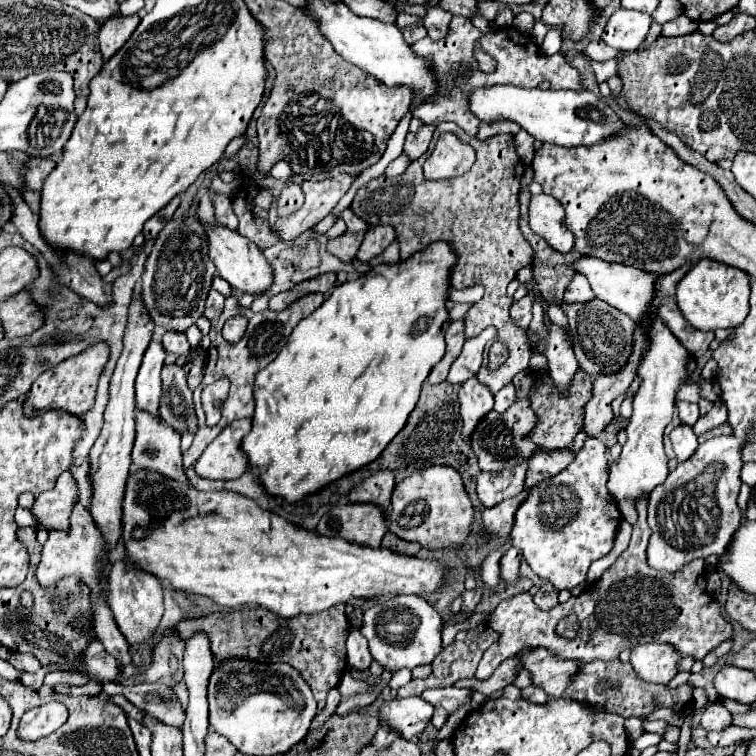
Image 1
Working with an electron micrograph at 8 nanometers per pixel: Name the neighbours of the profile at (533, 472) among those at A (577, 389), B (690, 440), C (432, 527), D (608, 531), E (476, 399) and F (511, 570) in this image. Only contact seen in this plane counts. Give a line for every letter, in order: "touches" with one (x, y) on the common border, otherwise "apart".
A: touches (558, 448)
B: apart
C: apart
D: touches (553, 474)
E: apart
F: apart

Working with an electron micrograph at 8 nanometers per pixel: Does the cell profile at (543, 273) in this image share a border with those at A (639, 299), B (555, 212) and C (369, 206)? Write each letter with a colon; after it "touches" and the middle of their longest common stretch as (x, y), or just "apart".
A: touches (572, 267)
B: touches (540, 235)
C: touches (519, 218)

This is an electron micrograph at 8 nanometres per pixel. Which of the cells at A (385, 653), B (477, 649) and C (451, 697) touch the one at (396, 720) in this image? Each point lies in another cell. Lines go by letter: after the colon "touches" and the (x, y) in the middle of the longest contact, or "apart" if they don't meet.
A: apart
B: touches (407, 697)
C: touches (426, 701)

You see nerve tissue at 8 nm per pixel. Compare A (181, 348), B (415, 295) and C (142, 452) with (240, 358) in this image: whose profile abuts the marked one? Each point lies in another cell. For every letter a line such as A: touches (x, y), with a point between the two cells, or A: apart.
A: apart
B: touches (264, 367)
C: touches (181, 462)

